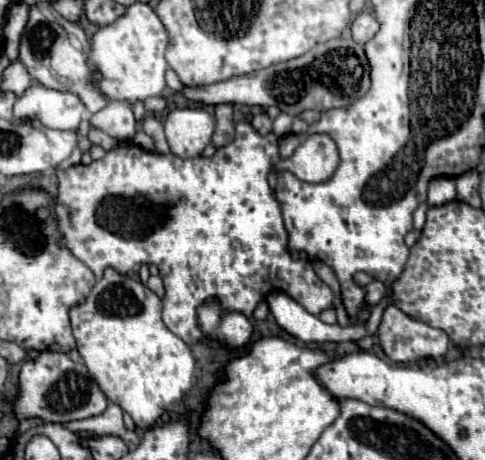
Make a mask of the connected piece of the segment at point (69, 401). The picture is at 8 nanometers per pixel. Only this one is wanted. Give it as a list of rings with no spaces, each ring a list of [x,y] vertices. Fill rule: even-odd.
[[[42,351],[38,359],[28,359],[20,371],[20,397],[16,413],[20,419],[40,415],[50,423],[64,423],[72,419],[86,419],[104,413],[108,405],[106,395],[100,391],[84,363],[74,363],[66,353]],[[56,389],[56,391],[54,391]]]

